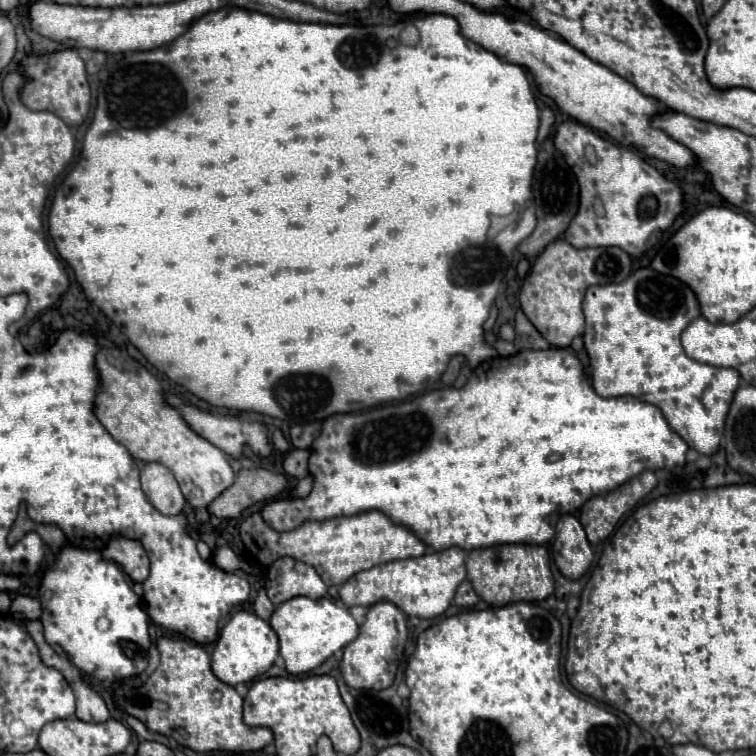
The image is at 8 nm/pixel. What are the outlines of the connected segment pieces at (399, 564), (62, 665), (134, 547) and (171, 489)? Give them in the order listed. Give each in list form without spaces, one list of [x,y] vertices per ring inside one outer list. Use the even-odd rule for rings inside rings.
[[[450,547],[444,551],[426,553],[422,557],[390,561],[384,565],[376,565],[368,571],[360,571],[340,587],[340,599],[346,607],[354,605],[370,607],[378,601],[390,601],[396,607],[400,607],[406,615],[430,619],[442,615],[448,609],[450,601],[456,595],[458,585],[464,579],[466,579],[464,551],[460,547]]]
[[[36,619],[36,621],[26,621],[24,625],[26,625],[26,631],[32,635],[32,639],[38,645],[42,663],[46,667],[58,669],[72,685],[74,695],[76,695],[76,717],[84,719],[88,723],[102,723],[104,719],[110,719],[104,699],[84,681],[82,673],[66,657],[56,655],[56,651],[52,651],[52,647],[48,647],[48,643],[44,641],[44,635],[42,635],[42,623]]]
[[[114,537],[102,551],[102,557],[118,563],[124,569],[124,573],[130,575],[132,581],[142,583],[148,577],[150,563],[148,563],[144,547],[136,541],[130,541],[124,537]]]
[[[146,463],[140,471],[142,489],[148,497],[148,501],[164,515],[178,515],[186,499],[174,479],[174,475],[160,463]]]

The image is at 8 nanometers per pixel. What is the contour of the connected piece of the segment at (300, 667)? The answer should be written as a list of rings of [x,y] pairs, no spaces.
[[[327,596],[322,599],[292,597],[280,603],[270,617],[270,625],[278,635],[280,655],[286,661],[286,671],[292,675],[316,669],[330,655],[334,655],[334,651],[346,647],[358,635],[358,625],[350,611]]]

